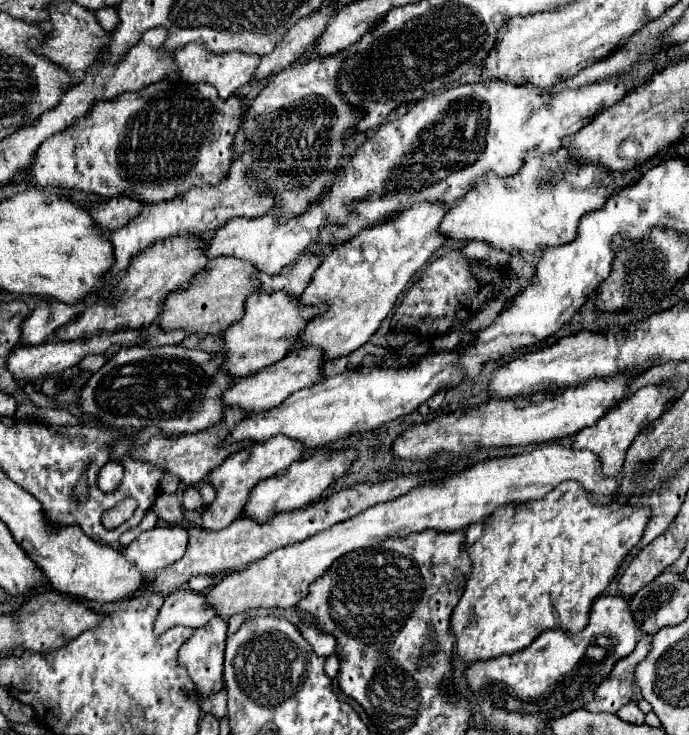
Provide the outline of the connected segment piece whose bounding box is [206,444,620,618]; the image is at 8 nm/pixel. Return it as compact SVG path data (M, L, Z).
M552 444L522 456L484 460L438 484L422 486L406 496L400 496L398 500L370 506L366 512L360 512L350 520L338 522L328 530L306 538L304 542L278 548L262 560L248 564L242 570L226 574L218 584L214 584L206 592L206 598L216 610L216 614L222 618L230 618L236 612L250 612L256 608L294 608L298 600L306 596L308 586L346 552L374 546L386 538L406 538L412 532L422 532L428 528L440 532L454 532L468 524L484 520L498 506L542 498L564 480L578 480L588 492L610 498L614 498L620 488L620 476L606 478L600 468L600 458L594 452L578 450L572 446Z

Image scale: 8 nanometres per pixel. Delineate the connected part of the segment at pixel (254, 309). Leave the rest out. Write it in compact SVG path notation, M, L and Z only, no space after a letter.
M256 290L246 300L246 314L242 320L234 322L224 330L226 340L226 358L224 368L236 376L250 376L252 372L260 372L262 368L268 368L270 364L282 360L286 354L290 354L290 348L296 344L298 336L304 332L306 324L314 320L322 310L322 306L306 306L300 302L298 296L288 292L264 292Z

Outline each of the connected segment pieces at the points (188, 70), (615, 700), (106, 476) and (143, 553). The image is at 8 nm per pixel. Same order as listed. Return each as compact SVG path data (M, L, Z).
M194 42L194 44L186 44L184 48L180 48L178 52L174 52L174 60L178 64L180 76L190 82L190 84L212 84L214 88L218 88L220 98L230 98L240 86L248 84L254 78L254 72L258 68L260 56L258 54L246 54L246 52L226 52L226 54L216 54L206 50L204 42Z
M642 634L634 652L620 658L612 672L598 684L594 692L594 700L586 704L586 710L590 712L608 712L616 714L624 704L632 702L634 698L634 670L636 666L648 656L652 648L652 636Z
M110 460L102 470L100 470L100 480L98 486L104 492L114 492L114 488L120 484L124 472L122 472L122 464L118 460Z
M158 526L142 532L122 554L132 560L140 572L154 576L158 570L178 562L188 546L188 530L182 526Z

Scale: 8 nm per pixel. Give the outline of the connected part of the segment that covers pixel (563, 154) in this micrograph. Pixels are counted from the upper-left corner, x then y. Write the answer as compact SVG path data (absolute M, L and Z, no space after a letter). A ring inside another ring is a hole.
M566 148L546 154L528 152L522 168L514 176L500 178L490 172L474 180L474 188L458 198L450 206L450 212L444 214L438 232L450 240L482 240L492 248L504 252L536 252L546 246L570 244L578 236L578 224L584 214L602 208L612 194L620 192L626 186L632 186L638 178L642 178L642 168L628 172L608 172L594 164L580 164L578 158L570 158L570 152L566 152Z

